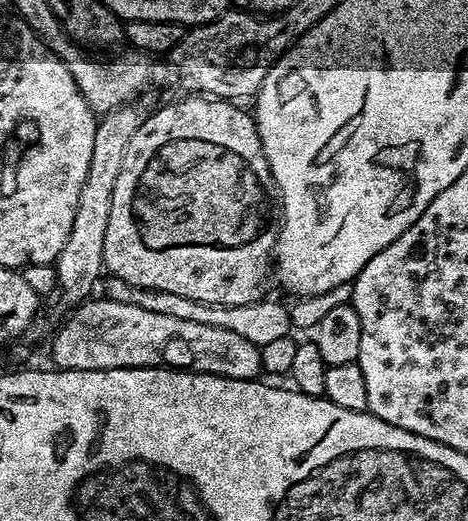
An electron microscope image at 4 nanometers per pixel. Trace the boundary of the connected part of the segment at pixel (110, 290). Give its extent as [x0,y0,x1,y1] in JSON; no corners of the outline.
[103,275,293,348]

